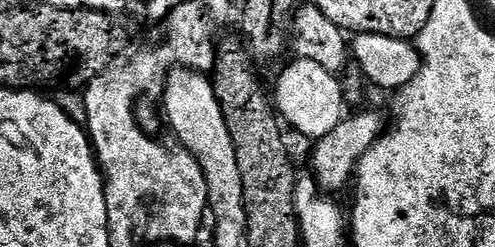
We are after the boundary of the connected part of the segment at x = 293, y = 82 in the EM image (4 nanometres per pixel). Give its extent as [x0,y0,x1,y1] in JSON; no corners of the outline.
[275,58,347,141]

